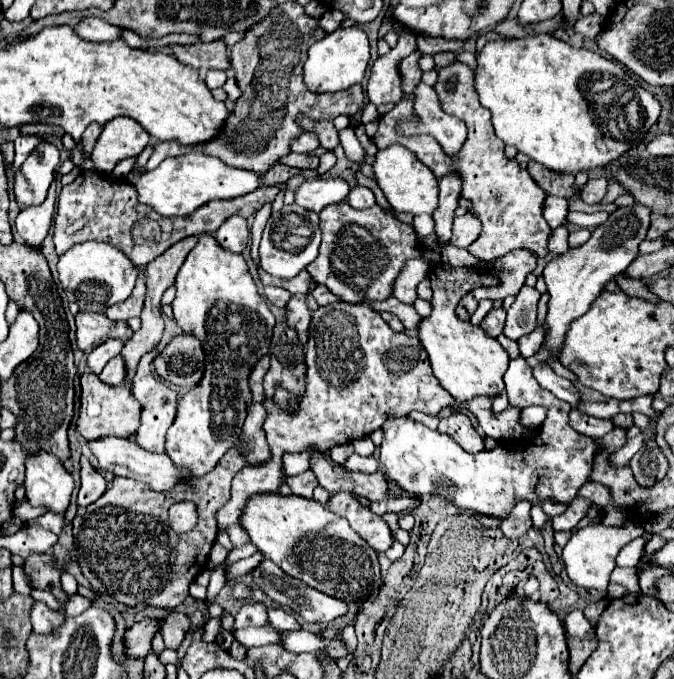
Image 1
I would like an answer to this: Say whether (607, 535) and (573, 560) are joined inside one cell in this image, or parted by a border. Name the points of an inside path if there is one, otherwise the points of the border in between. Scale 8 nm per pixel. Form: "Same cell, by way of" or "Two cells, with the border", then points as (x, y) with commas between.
Same cell, by way of (592, 552)

